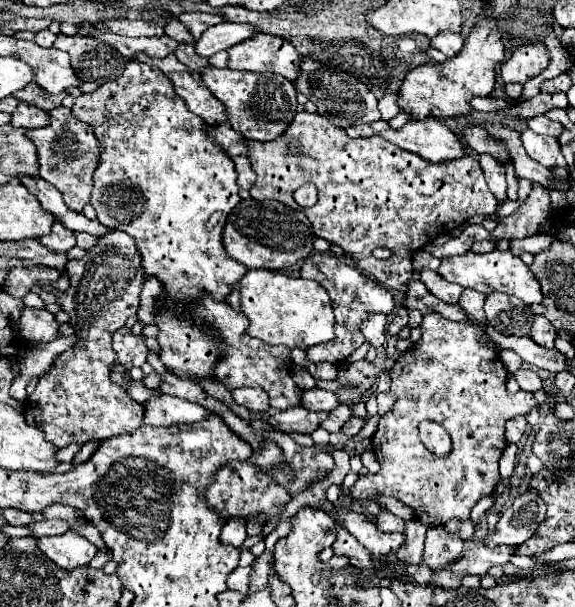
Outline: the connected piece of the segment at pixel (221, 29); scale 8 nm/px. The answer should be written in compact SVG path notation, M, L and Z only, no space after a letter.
M220 23L202 33L202 37L196 41L196 51L202 57L212 57L218 51L226 51L232 45L238 45L242 41L248 41L254 37L258 29L248 23Z

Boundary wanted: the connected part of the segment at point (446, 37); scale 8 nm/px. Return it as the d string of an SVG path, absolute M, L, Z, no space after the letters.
M440 33L432 39L432 47L440 49L446 57L454 57L460 53L464 39L458 33Z

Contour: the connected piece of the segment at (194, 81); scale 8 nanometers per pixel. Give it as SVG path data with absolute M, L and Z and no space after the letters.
M140 53L138 61L146 61L148 65L154 65L160 71L164 71L164 75L172 81L178 97L184 99L186 107L192 113L200 115L208 125L228 123L224 105L216 97L212 97L208 87L202 83L200 73L182 65L174 55L168 55L164 59L150 59L148 55Z

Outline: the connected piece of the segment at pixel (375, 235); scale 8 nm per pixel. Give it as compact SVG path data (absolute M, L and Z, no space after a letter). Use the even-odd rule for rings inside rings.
M300 111L288 125L286 133L280 135L276 141L246 141L246 145L250 149L248 157L252 161L252 169L258 175L256 185L250 189L250 197L254 201L276 199L290 209L302 209L294 201L292 193L304 183L314 183L318 189L318 203L302 211L310 219L314 235L330 243L338 243L346 253L354 255L354 265L358 269L362 269L366 275L370 275L388 289L398 289L412 279L410 255L414 251L422 249L438 235L460 227L464 221L476 215L492 215L498 209L498 201L484 181L480 163L472 157L466 155L456 161L434 165L414 153L406 153L406 149L400 149L398 145L386 141L380 135L366 139L350 139L344 129L332 125L330 121L326 121L326 117L318 113ZM376 247L386 247L394 255L390 259L374 259L372 251Z

